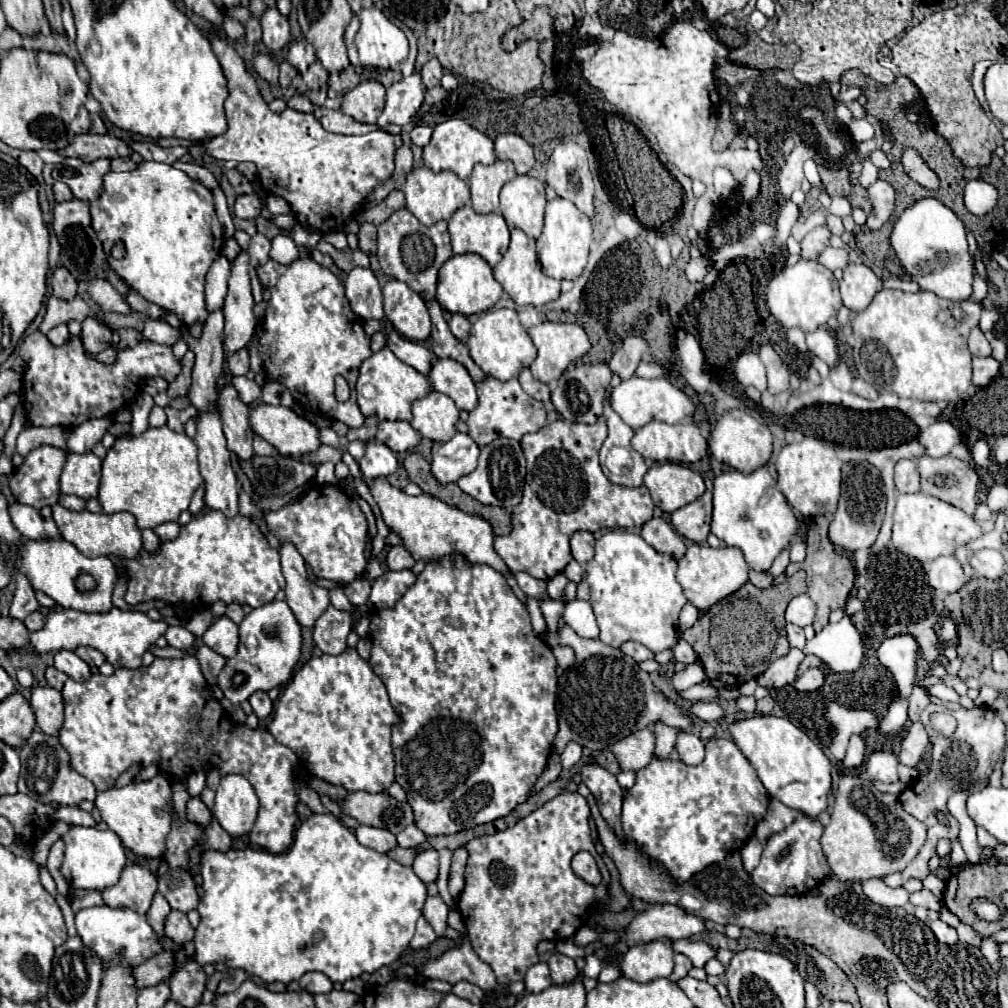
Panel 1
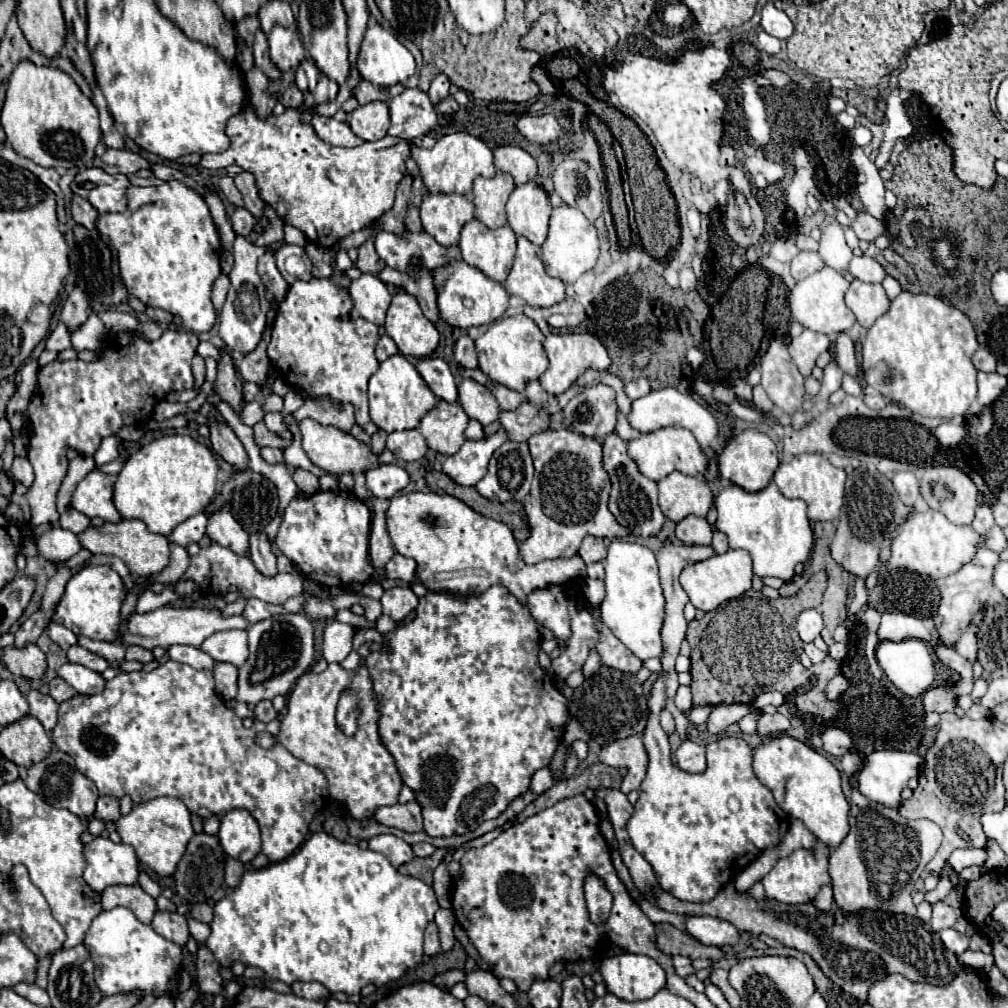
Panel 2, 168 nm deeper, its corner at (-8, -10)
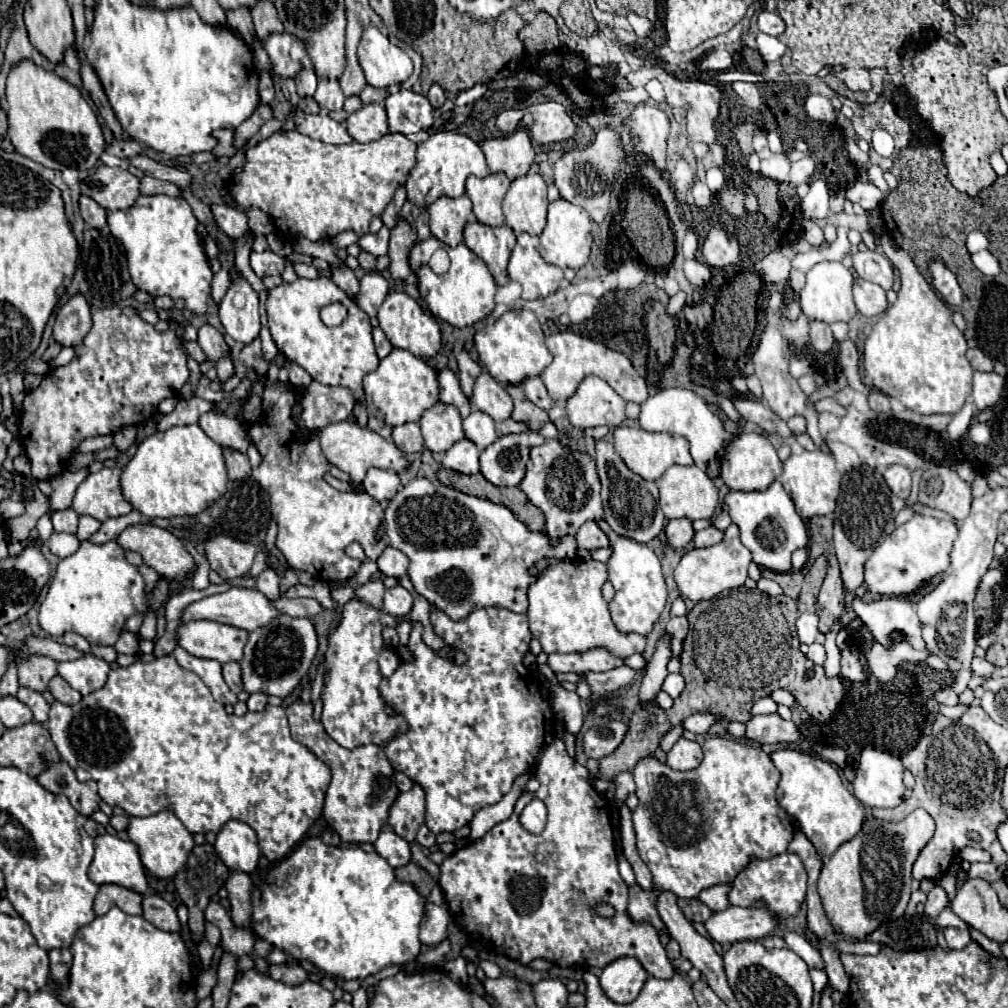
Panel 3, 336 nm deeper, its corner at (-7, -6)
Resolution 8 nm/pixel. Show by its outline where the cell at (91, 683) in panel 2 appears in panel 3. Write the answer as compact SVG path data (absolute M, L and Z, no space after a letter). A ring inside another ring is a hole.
M85 655L81 659L75 661L65 661L65 663L57 663L57 673L81 695L99 691L105 681L107 681L107 673L109 673L109 665L93 655Z

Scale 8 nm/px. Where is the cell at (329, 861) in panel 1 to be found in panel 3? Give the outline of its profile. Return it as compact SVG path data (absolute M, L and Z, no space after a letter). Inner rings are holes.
M309 837L253 887L249 929L273 949L313 963L329 979L351 981L375 975L389 965L405 965L417 959L421 951L419 925L425 917L423 905L427 905L427 899L411 883L397 881L393 867L375 851L367 853L357 845L329 847L321 837Z

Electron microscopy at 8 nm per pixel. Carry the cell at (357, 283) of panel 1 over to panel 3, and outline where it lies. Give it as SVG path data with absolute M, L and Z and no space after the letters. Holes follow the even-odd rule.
M365 273L355 301L369 317L377 317L377 311L385 301L387 293L389 293L389 283L381 273Z

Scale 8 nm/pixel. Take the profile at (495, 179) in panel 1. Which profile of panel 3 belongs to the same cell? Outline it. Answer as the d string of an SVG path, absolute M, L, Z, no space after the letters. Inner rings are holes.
M491 173L487 177L467 177L467 195L473 201L473 213L479 223L503 225L505 217L501 211L501 201L509 189L511 181L505 173Z

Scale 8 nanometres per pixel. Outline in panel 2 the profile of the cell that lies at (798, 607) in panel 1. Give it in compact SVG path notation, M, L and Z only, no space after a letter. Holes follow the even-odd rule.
M816 609L802 611L796 621L796 631L804 643L812 643L822 631L822 615Z

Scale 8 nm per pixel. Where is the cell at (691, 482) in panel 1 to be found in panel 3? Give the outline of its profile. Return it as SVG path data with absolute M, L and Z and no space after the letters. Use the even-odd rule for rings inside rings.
M681 465L669 467L663 473L663 477L657 481L657 487L659 487L659 505L667 519L687 517L687 519L695 521L695 519L709 519L715 515L715 509L719 503L717 487L705 475L705 471L701 471L695 465L693 467L681 467Z

